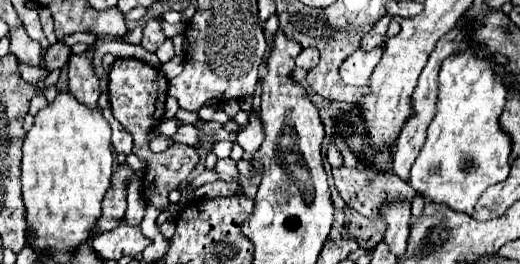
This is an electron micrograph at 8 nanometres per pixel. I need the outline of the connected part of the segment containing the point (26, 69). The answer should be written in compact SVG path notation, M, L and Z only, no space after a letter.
M18 60L18 70L20 70L20 76L30 84L42 82L46 78L44 68L40 68L40 66L24 66L24 62L20 62L20 60Z

